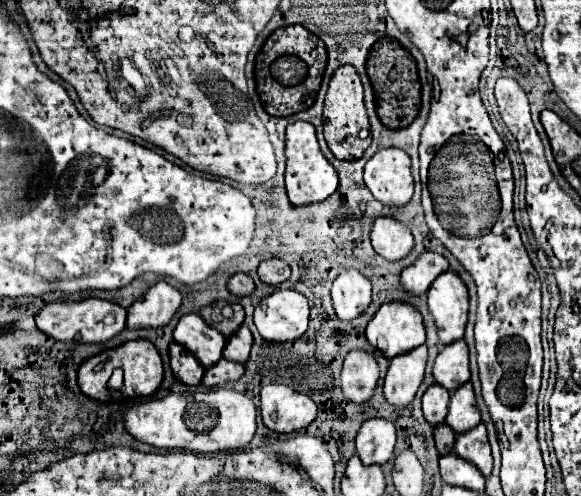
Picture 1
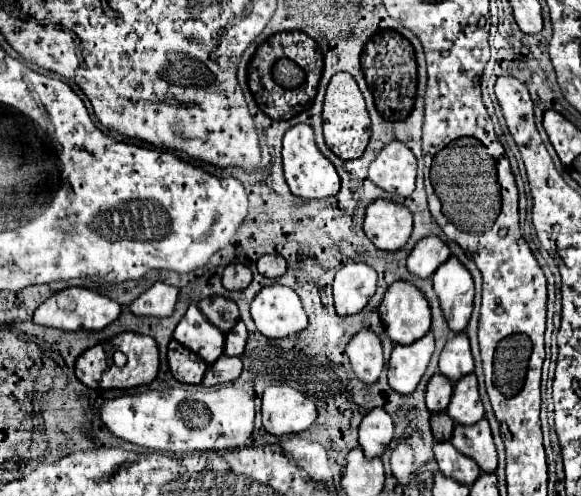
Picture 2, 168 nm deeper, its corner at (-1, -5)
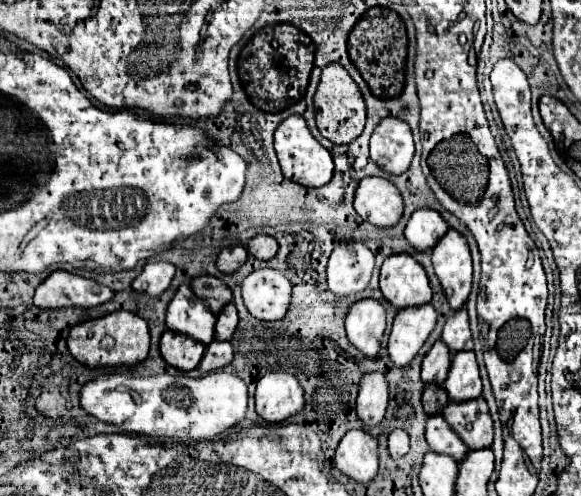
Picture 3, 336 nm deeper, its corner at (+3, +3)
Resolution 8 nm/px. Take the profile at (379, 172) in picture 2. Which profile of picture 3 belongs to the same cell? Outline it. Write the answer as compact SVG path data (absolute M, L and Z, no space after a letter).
M385 117L371 135L371 159L387 173L405 173L413 159L413 135L399 117Z

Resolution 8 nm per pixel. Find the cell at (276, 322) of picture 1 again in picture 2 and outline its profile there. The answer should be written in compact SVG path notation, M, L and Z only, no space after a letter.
M283 285L263 287L251 303L251 317L267 339L283 339L309 325L299 295Z

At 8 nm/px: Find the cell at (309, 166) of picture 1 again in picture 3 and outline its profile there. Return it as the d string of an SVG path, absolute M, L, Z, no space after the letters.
M289 115L275 129L275 151L281 163L281 171L287 179L305 185L305 187L321 187L333 177L333 159L331 153L311 135L307 123L301 115Z

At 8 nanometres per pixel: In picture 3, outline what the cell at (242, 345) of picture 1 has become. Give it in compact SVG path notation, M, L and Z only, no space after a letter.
M227 303L221 313L217 315L217 323L215 323L215 339L219 341L229 341L233 331L237 327L237 309L233 303Z

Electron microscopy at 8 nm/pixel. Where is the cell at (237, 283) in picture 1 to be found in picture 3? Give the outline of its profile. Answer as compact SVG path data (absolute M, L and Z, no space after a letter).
M237 243L237 245L227 247L227 249L223 249L219 253L219 257L217 257L217 269L223 271L223 273L233 273L245 261L247 261L247 249L241 243Z

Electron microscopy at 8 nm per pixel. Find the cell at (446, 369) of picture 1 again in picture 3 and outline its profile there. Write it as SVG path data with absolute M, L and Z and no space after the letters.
M459 309L455 311L445 327L443 327L443 335L441 339L445 341L445 345L451 349L451 353L457 353L457 351L465 351L465 349L471 349L471 329L469 329L469 317L467 317L467 309Z

